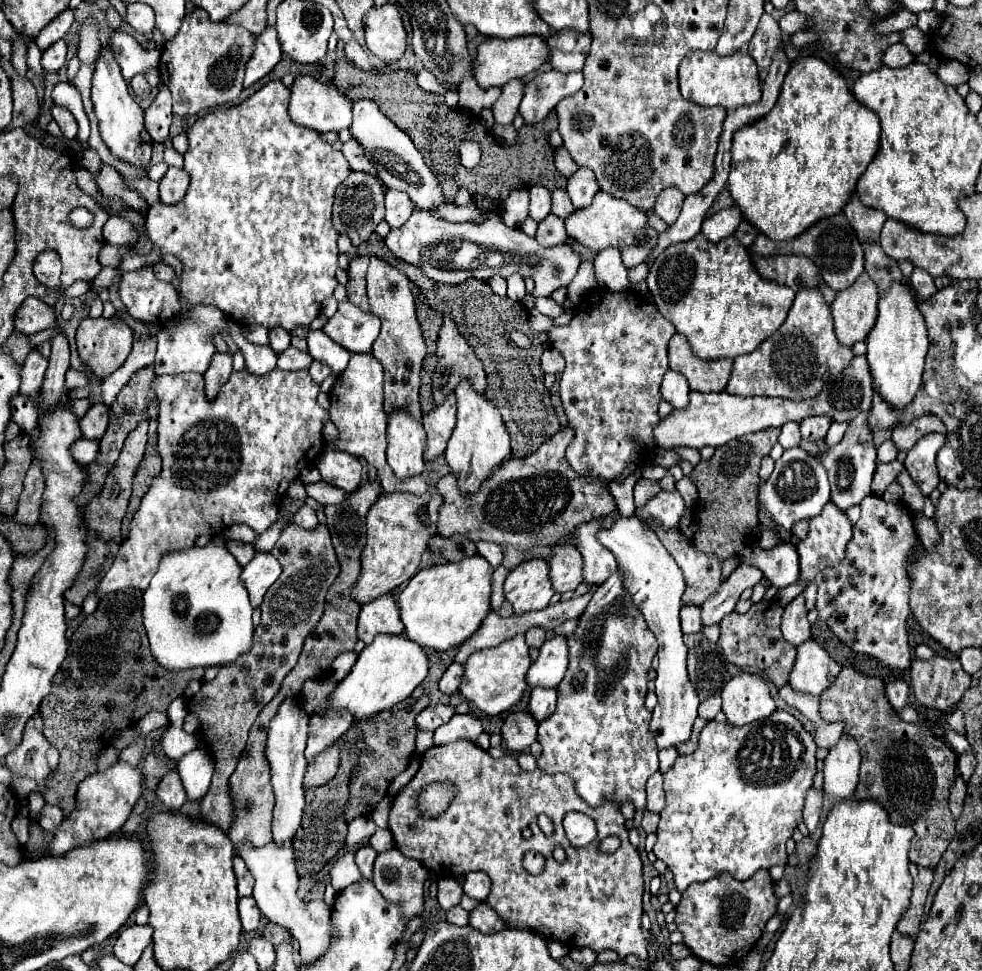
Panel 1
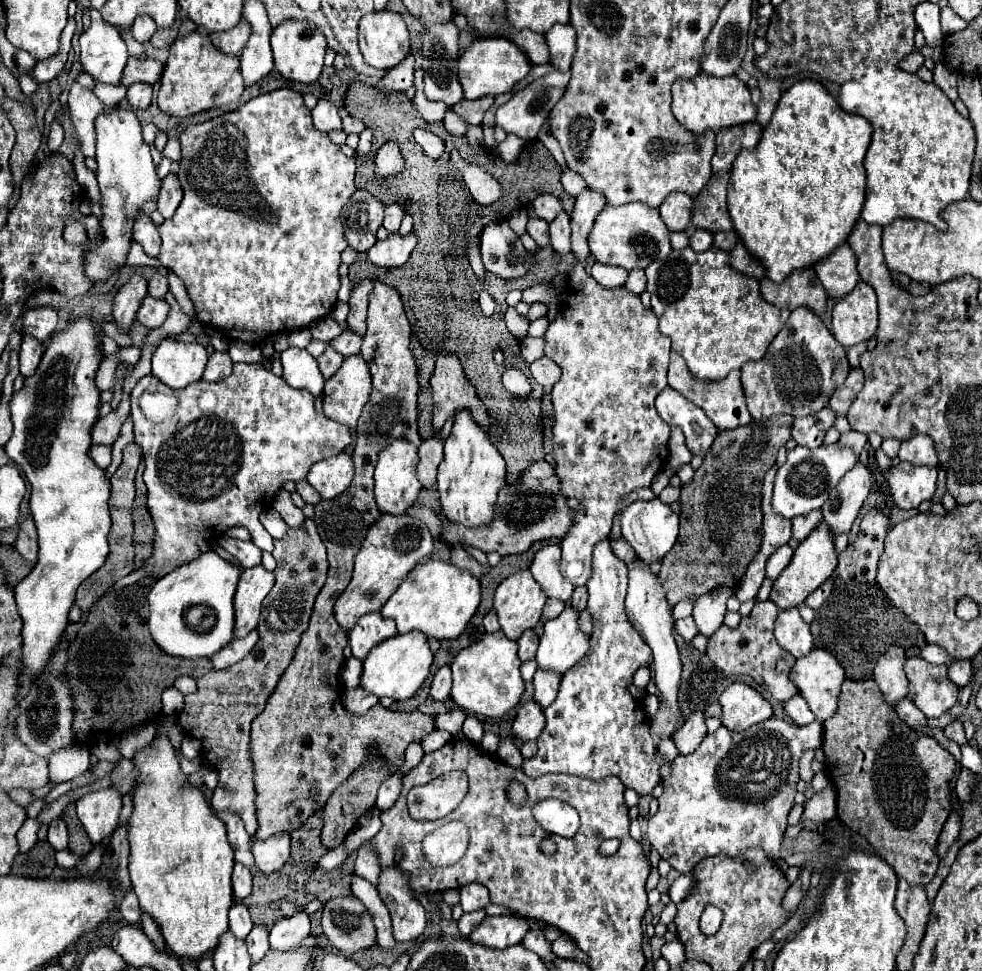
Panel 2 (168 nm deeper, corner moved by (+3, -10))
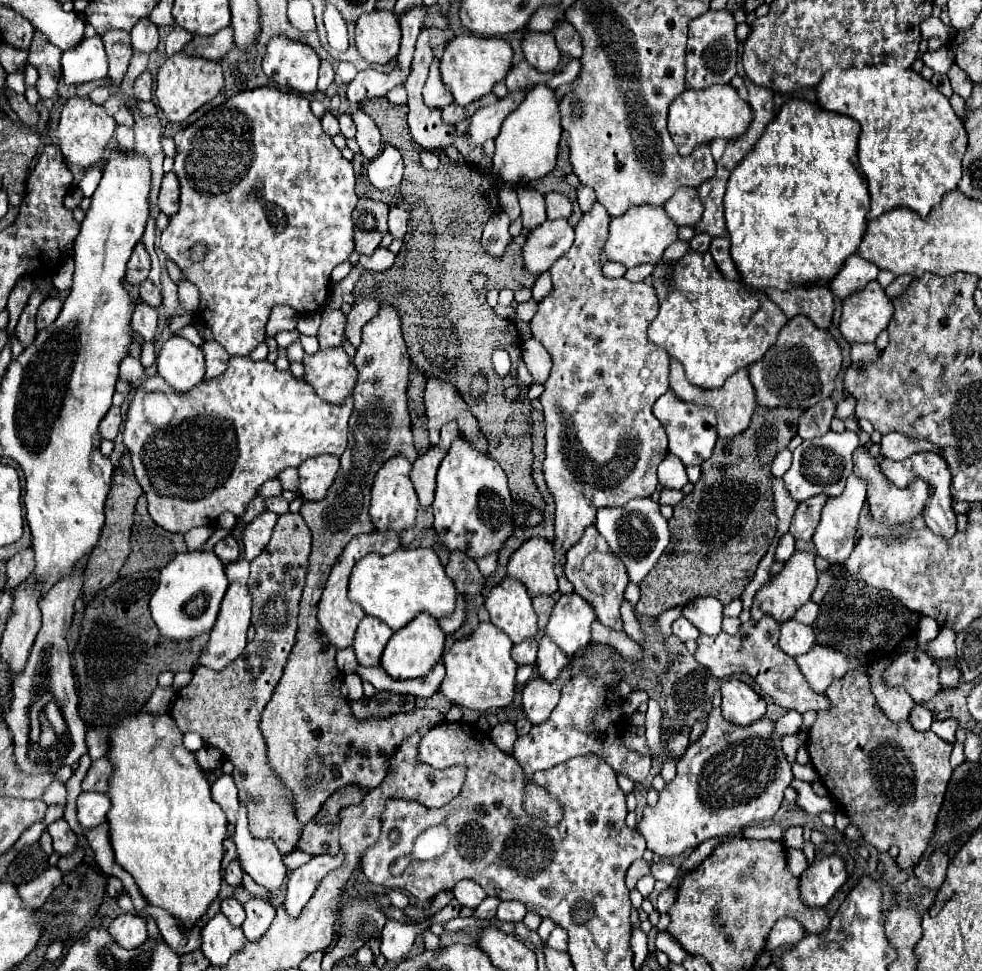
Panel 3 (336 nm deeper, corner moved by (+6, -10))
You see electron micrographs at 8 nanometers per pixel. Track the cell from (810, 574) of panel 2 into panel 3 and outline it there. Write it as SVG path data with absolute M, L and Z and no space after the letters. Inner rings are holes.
M796 549L794 555L784 563L782 571L776 573L754 597L754 603L752 603L752 619L758 619L762 615L772 615L774 619L778 621L788 621L792 619L792 615L796 613L798 607L802 607L806 601L810 601L810 595L816 587L816 581L818 581L818 571L816 571L816 563L814 563L816 555L814 551L800 551Z

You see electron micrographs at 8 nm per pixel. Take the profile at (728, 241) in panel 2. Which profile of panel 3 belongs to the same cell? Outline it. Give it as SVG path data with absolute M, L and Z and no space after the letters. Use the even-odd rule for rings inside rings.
M698 233L698 235L694 235L692 241L690 241L690 249L692 249L692 251L698 251L698 253L706 253L706 251L710 249L710 241L712 241L710 235Z

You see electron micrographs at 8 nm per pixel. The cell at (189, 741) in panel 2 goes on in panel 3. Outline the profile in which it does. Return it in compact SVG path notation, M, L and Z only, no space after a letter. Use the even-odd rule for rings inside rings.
M186 733L186 735L184 735L184 747L186 747L188 751L196 753L202 745L204 745L204 741L202 741L202 737L200 737L198 733Z

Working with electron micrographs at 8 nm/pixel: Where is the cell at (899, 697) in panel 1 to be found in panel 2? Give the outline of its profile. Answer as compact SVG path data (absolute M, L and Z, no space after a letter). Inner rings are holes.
M909 699L897 703L895 709L897 709L897 715L899 715L911 729L917 729L917 727L925 727L925 725L927 725L927 719L923 717L923 713L921 713Z

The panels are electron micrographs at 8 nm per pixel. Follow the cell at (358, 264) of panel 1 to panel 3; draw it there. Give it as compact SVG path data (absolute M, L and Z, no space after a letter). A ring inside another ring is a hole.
M362 297L356 299L356 303L352 305L352 311L348 313L348 323L346 323L346 337L348 341L358 347L360 345L360 335L362 335L362 327L378 313L378 303L372 297Z

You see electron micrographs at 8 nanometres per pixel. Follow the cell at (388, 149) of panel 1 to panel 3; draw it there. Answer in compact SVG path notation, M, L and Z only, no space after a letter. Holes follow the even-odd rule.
M342 113L342 115L338 115L338 121L340 121L340 133L342 133L344 137L354 137L356 125L354 125L352 117L350 117L348 113Z

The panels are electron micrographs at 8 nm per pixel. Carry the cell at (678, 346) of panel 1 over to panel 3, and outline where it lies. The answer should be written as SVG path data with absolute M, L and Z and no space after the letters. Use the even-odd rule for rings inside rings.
M672 359L670 361L670 389L676 393L676 397L680 397L686 403L708 405L708 407L716 409L716 415L718 415L718 437L734 437L734 435L742 433L750 425L750 417L752 417L752 413L756 409L756 405L754 405L754 387L750 385L748 369L738 369L738 373L734 373L718 389L702 389L702 387L694 387L692 383L688 383L686 377L684 377L682 363L678 359Z

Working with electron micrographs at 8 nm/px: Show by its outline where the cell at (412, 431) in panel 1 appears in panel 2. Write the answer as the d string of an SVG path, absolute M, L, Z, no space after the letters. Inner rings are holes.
M405 439L393 441L389 447L385 447L379 453L379 461L375 467L375 501L379 505L381 513L391 513L391 515L403 515L411 505L415 505L417 495L421 491L421 483L415 475L417 469L417 447L411 445Z

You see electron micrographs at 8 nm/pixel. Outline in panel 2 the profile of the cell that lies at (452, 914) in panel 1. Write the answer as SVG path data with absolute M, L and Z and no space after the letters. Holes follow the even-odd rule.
M479 909L479 911L471 911L471 913L463 913L461 921L457 923L459 925L459 931L463 935L469 935L481 921L485 919L485 909Z

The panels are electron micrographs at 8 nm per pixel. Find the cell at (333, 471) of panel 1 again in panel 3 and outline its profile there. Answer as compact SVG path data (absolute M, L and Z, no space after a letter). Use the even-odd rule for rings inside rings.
M318 455L306 459L300 467L300 493L304 499L316 501L324 499L340 471L340 457L336 455Z

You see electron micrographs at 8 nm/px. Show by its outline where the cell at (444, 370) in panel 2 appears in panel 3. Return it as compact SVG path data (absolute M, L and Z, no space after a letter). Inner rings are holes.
M430 377L424 391L424 403L426 403L426 415L428 415L428 431L430 431L430 443L438 443L438 431L444 423L456 421L460 433L474 445L478 451L488 449L486 437L482 437L478 429L478 419L470 413L470 407L458 393L458 389L446 381L436 381L436 377Z

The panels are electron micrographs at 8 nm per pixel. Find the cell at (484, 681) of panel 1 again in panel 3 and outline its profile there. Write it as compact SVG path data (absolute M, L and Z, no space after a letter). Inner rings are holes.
M480 623L478 629L452 645L452 649L444 655L446 677L440 685L440 691L446 699L458 707L470 711L488 711L508 707L514 699L516 687L516 661L510 657L512 641L492 623Z

